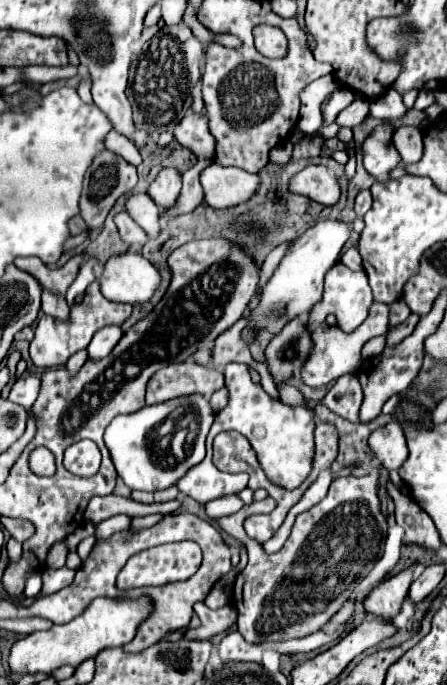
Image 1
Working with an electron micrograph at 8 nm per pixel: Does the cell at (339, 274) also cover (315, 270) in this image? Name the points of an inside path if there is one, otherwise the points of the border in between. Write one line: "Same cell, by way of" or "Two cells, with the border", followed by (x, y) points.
Two cells, with the border (308, 318), (313, 305), (316, 305), (317, 301), (321, 300), (323, 283), (327, 273), (339, 261)

